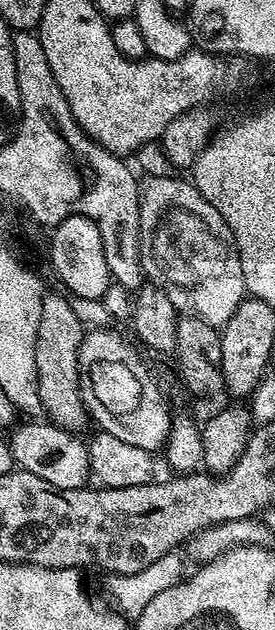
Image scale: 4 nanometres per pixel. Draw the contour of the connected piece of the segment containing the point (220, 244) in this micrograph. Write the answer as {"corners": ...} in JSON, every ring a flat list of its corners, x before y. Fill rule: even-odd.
{"corners":[[178,177,146,179,139,188,139,263,150,285,160,286,169,296,180,315,200,318,216,328,222,328,235,314,245,297,241,260,235,247,235,237,225,224,221,212,201,196,190,181,178,182]]}

